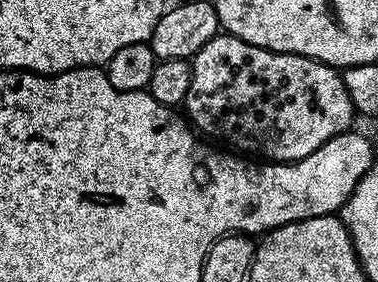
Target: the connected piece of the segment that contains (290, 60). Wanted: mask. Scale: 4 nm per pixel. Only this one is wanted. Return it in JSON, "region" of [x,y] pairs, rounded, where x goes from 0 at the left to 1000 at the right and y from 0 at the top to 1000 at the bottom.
{"region":[[[577,113],[558,142],[548,142],[548,156],[537,156],[537,170],[526,170],[526,184],[505,209],[505,298],[495,312],[484,390],[495,408],[497,429],[545,493],[577,489],[579,500],[598,504],[598,511],[585,507],[598,521],[614,525],[640,550],[667,553],[680,567],[698,567],[704,578],[788,574],[802,567],[802,553],[823,553],[823,539],[833,539],[833,525],[865,511],[865,496],[915,472],[931,450],[923,443],[931,440],[934,418],[939,422],[937,376],[929,340],[921,337],[918,312],[913,309],[913,280],[884,238],[865,230],[862,220],[839,220],[833,209],[815,206],[812,199],[751,191],[749,184],[728,184],[706,170],[685,170],[675,156],[653,156],[653,142],[632,142],[622,124],[603,113]]]}

